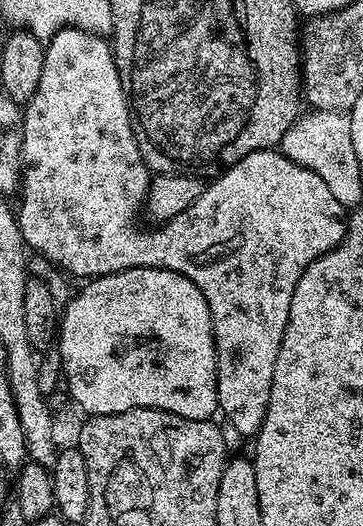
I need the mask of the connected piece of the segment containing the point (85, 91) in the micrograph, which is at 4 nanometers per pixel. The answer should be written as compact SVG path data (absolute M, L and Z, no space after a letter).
M59 29L47 42L44 50L44 62L42 63L42 80L38 83L38 91L24 110L24 172L20 178L18 198L18 220L20 230L24 236L24 244L33 254L41 253L48 261L53 261L60 269L73 273L83 279L95 279L105 277L111 273L121 273L127 269L165 269L174 271L202 291L202 295L208 301L210 315L212 316L212 330L216 340L216 403L219 412L224 413L226 420L232 424L236 433L248 439L255 438L260 432L262 423L266 419L266 407L270 403L270 387L274 379L274 359L278 359L278 347L282 347L282 335L286 331L286 323L290 315L290 299L294 299L294 287L298 287L298 279L302 279L302 271L314 263L322 255L326 255L336 247L336 244L344 237L346 224L346 208L335 198L335 195L327 187L326 183L312 170L292 162L282 152L276 149L259 149L250 155L243 157L238 163L227 166L215 178L216 181L205 184L204 193L182 211L182 215L174 215L174 219L157 224L152 229L140 229L136 222L136 216L141 216L144 201L148 197L148 183L150 170L148 164L142 159L138 151L136 136L132 130L132 114L128 108L128 94L122 87L120 72L116 66L116 55L112 52L111 44L99 33L88 33L84 29Z

